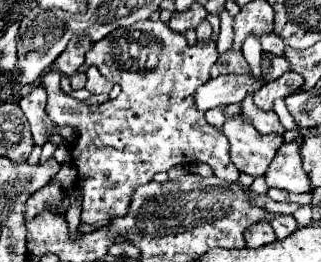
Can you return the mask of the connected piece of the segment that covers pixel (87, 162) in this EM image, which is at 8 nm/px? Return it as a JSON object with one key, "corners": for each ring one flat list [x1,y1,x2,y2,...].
{"corners":[[138,21,136,31,118,29,110,37,94,43,90,55,86,55,86,65,100,67,100,73,122,87,122,95,110,99,101,105,88,106,65,94,60,87,61,73,50,71,42,77,41,85,48,91,48,115,59,126,71,126,78,129,78,137,72,147,72,161,78,169,78,187,84,195,82,223,94,225,112,217,124,217,130,207,130,199,136,187,152,181,160,171,168,171,174,165,188,163,206,163,214,169,214,175,226,183,236,183,240,171,230,161,230,145,226,137,206,123,204,113,198,113,194,105,194,93,198,85,204,85,210,79,210,67,216,63,218,51,216,41,210,35,208,39,196,39,196,45,190,45,182,33,172,31,162,21]]}

